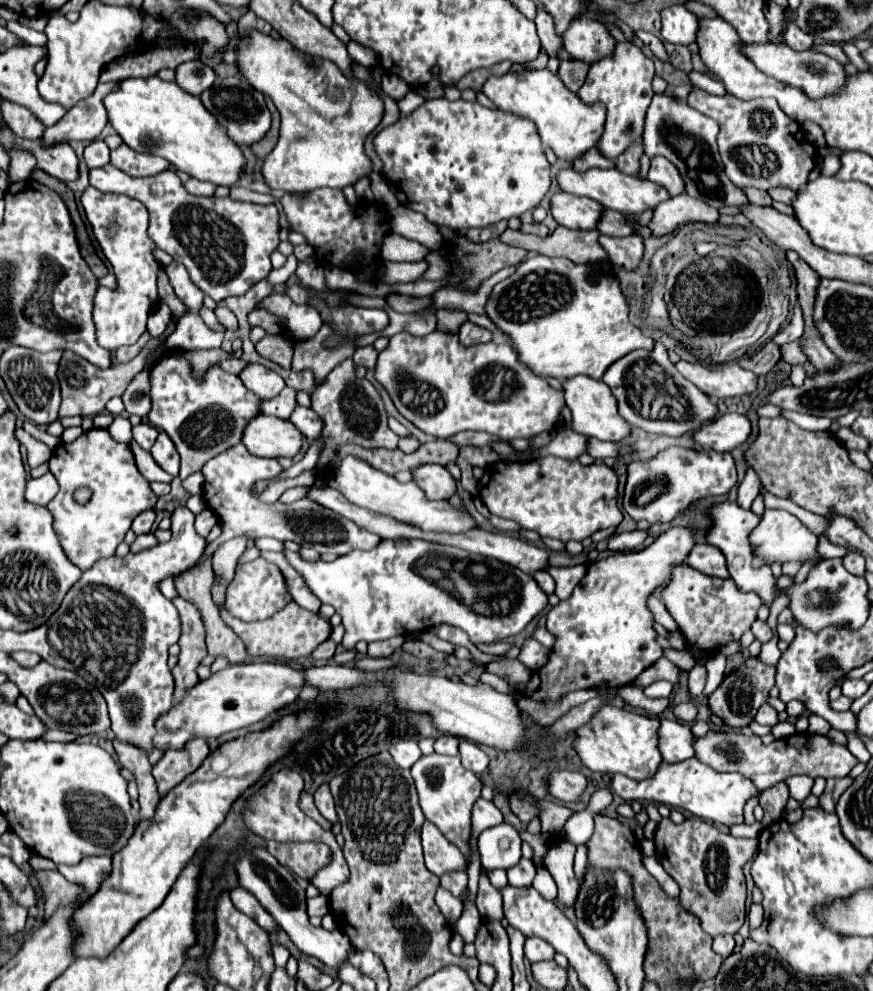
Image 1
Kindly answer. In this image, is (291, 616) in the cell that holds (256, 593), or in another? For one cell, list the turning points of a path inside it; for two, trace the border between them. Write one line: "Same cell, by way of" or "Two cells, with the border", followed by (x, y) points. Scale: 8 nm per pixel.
Two cells, with the border (224, 607), (231, 616), (243, 622), (256, 622), (271, 618), (271, 616), (276, 615), (277, 612), (286, 608), (287, 604), (293, 601)

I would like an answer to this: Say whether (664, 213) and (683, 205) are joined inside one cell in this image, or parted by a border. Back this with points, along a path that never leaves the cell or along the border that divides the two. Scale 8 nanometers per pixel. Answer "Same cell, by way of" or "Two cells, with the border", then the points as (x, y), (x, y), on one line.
Same cell, by way of (673, 207)

